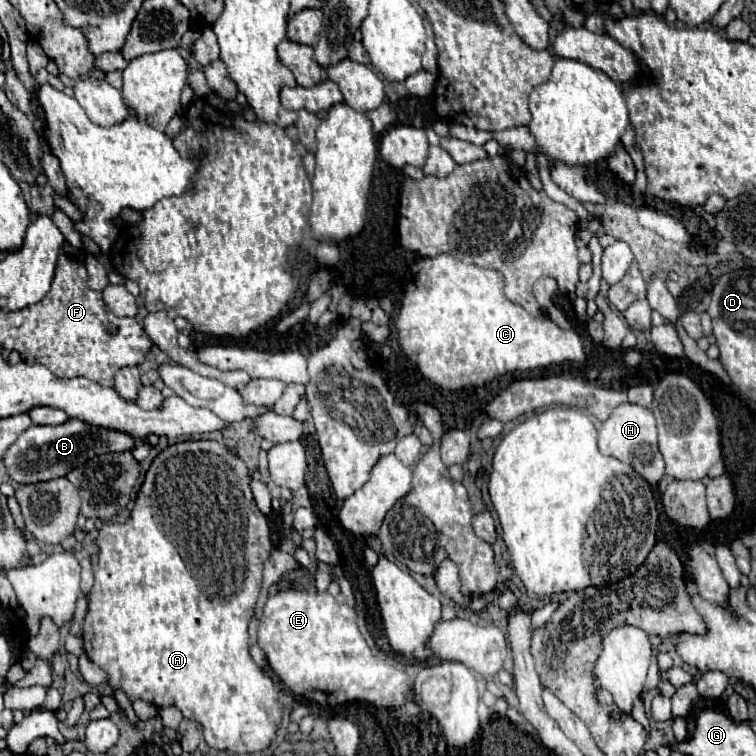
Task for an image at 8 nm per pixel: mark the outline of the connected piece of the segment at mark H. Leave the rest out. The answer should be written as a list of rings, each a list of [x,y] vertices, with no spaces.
[[[619,404],[613,414],[601,424],[599,430],[599,450],[605,456],[613,456],[629,466],[635,468],[639,476],[643,476],[651,486],[659,484],[661,478],[665,476],[665,464],[663,456],[657,448],[657,428],[655,428],[655,418],[649,408],[643,408],[639,404]]]

